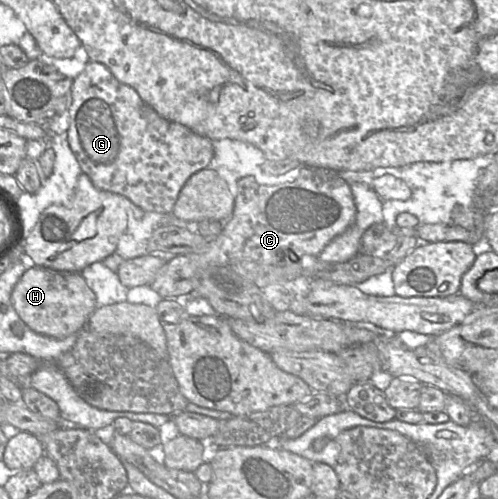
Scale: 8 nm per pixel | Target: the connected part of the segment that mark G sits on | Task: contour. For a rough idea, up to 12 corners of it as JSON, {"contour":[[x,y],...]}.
{"contour":[[102,63],[74,79],[68,143],[96,188],[172,213],[213,141]]}

